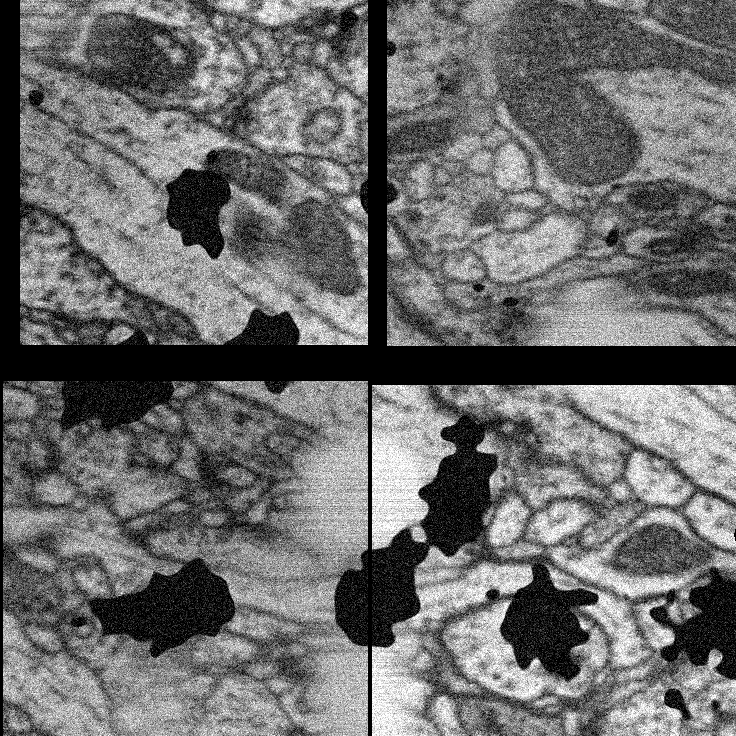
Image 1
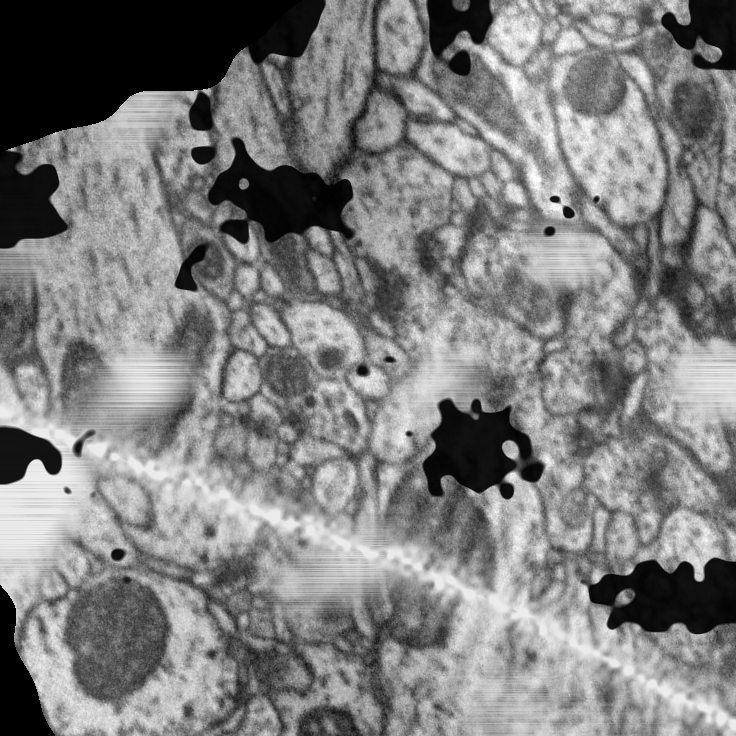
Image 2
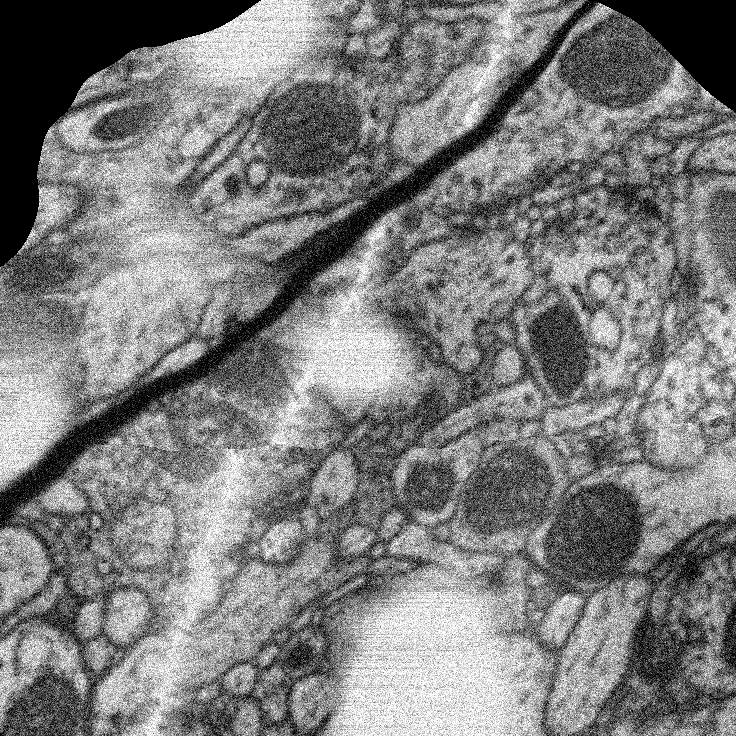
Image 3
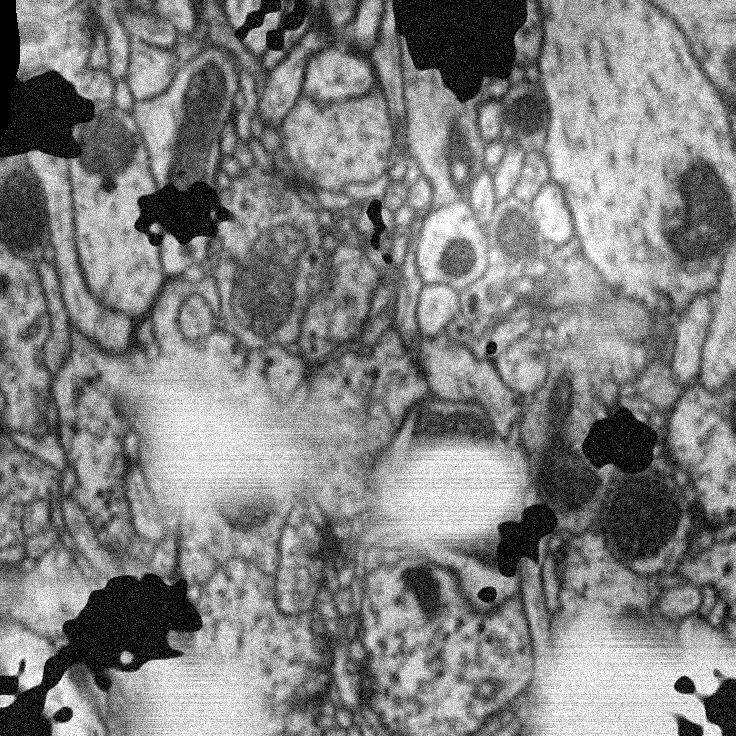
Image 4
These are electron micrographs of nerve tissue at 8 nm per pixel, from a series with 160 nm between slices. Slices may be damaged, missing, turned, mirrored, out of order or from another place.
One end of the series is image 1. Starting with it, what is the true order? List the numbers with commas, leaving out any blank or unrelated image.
1, 2, 4, 3

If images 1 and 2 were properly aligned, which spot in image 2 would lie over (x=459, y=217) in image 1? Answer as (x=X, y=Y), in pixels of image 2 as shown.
(x=311, y=399)

